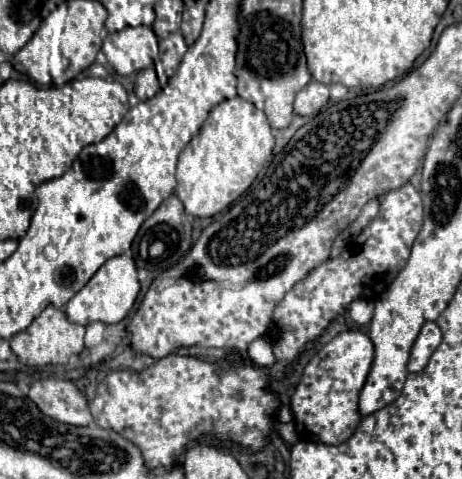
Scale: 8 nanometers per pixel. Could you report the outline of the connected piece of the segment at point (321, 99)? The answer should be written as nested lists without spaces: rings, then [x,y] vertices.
[[[309,81],[295,97],[295,113],[303,117],[317,115],[329,101],[329,87],[317,81]]]

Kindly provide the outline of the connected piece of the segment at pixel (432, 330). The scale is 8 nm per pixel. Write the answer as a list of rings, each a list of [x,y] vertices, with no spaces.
[[[427,321],[419,333],[419,337],[415,339],[415,345],[411,349],[411,359],[409,359],[409,371],[417,373],[423,371],[425,365],[429,363],[433,351],[439,347],[441,343],[441,329],[437,327],[437,323]]]

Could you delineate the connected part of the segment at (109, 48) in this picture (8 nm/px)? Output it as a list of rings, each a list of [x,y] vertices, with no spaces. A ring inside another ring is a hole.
[[[145,25],[125,27],[103,39],[103,53],[119,75],[131,75],[155,65],[159,55],[157,37],[153,29]]]

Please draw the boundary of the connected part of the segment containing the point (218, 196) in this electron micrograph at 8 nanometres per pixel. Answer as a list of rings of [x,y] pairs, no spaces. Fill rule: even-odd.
[[[241,97],[227,99],[211,109],[199,135],[179,155],[174,194],[193,217],[213,217],[251,187],[271,157],[273,147],[275,139],[265,113]]]

